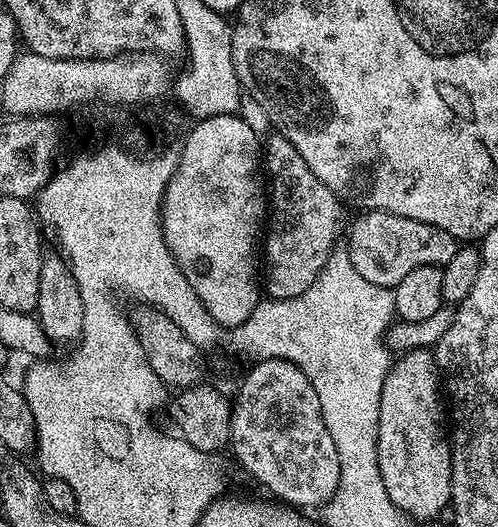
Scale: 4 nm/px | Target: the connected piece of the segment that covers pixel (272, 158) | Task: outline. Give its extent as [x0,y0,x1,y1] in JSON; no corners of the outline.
[263,132,346,299]

